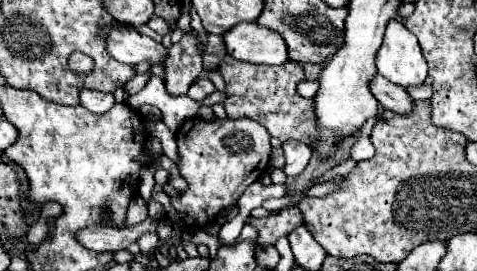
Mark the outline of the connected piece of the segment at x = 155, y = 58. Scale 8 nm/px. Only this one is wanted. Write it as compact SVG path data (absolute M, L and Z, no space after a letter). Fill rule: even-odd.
M111 24L109 36L107 36L107 48L115 60L131 66L139 62L149 62L151 66L153 64L165 66L165 60L167 60L167 48L163 44L131 28L119 30L117 24Z

